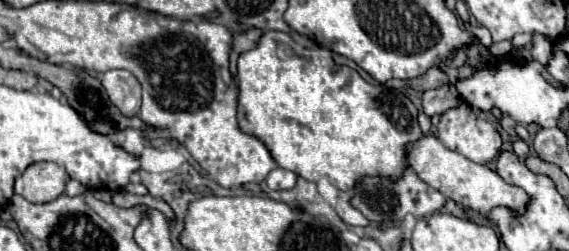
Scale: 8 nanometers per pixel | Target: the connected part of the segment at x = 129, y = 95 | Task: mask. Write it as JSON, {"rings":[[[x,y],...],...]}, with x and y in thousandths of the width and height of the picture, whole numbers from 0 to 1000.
{"rings":[[[197,275],[179,299],[179,339],[193,386],[193,402],[218,450],[221,466],[236,466],[246,450],[246,331],[239,307],[214,275]]]}

